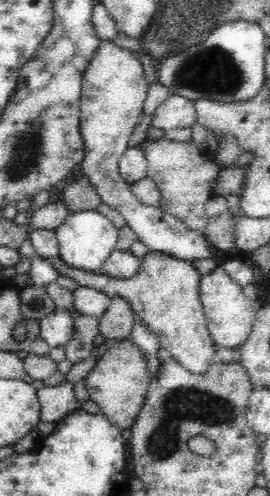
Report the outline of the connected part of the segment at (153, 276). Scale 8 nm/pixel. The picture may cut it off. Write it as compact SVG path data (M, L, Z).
M148 252L140 258L138 272L133 277L119 279L105 274L73 268L59 257L46 259L65 277L71 277L78 286L90 287L105 292L109 297L122 297L130 305L138 321L143 322L158 335L160 345L169 350L185 369L204 374L212 361L217 359L217 347L210 336L207 319L199 297L201 273L190 261L177 259L163 252Z

